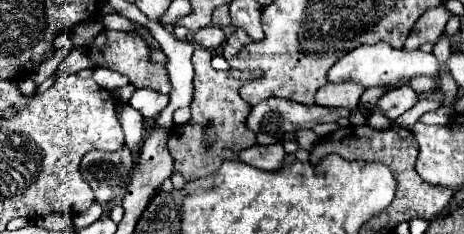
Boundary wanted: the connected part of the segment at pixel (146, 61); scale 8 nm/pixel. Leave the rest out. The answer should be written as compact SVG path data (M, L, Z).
M104 30L94 38L94 44L90 46L90 56L92 60L102 66L102 68L110 68L114 72L120 72L124 76L128 76L128 80L136 86L136 88L152 88L164 94L172 92L172 84L170 84L170 76L168 70L156 62L152 62L150 58L152 46L136 32L116 32L116 30Z

